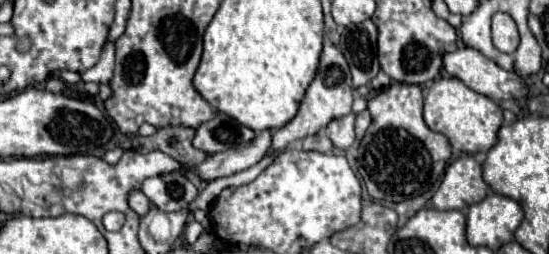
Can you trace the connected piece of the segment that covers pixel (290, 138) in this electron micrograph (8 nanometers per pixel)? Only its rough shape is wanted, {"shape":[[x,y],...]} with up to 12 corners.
{"shape":[[325,41],[297,115],[273,133],[271,151],[351,113],[351,75]]}

